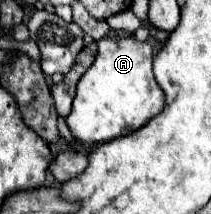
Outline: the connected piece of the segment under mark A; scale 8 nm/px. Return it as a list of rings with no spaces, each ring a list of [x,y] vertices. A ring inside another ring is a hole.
[[[130,36],[118,40],[100,38],[96,44],[98,56],[80,78],[72,110],[66,118],[72,136],[86,144],[128,136],[130,132],[142,128],[164,106],[164,92],[160,92],[160,86],[152,74],[154,50],[148,42],[138,42]]]

